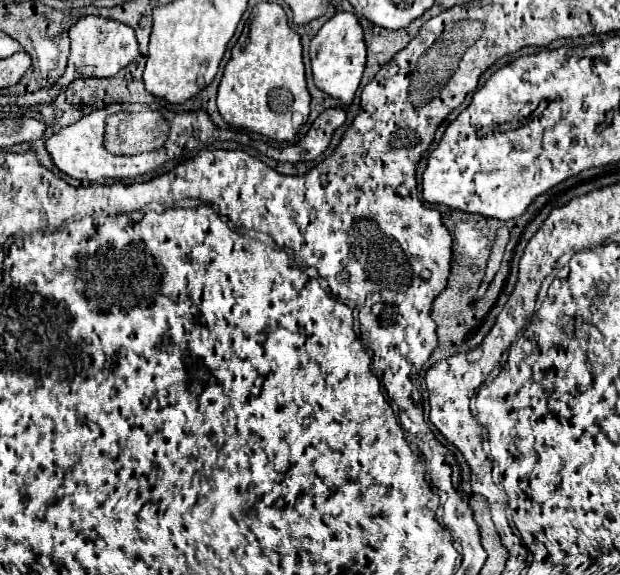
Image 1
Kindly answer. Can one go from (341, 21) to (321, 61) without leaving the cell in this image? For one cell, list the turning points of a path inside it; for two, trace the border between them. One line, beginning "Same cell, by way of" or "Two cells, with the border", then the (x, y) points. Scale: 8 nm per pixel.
Same cell, by way of (328, 41)

